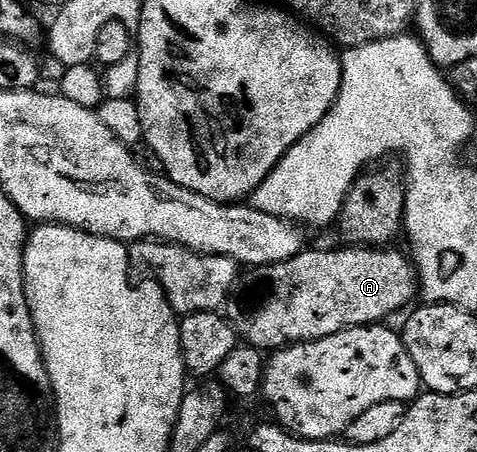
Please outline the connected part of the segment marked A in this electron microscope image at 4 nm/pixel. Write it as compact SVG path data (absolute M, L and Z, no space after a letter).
M393 246L340 247L330 252L306 250L287 262L246 271L235 296L237 313L231 316L238 337L250 348L287 348L290 344L327 338L348 328L364 328L366 324L388 321L388 316L395 315L400 308L408 309L414 303L412 300L418 295L419 281L414 261L406 253L405 257Z

